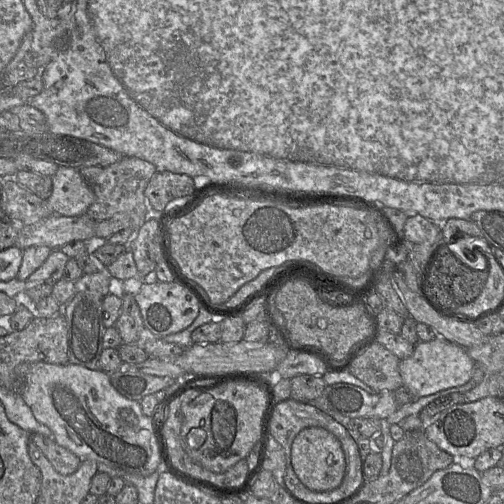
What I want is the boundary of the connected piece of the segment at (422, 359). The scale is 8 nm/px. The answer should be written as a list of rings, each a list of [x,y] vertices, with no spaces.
[[[437,336],[428,342],[419,341],[412,355],[400,360],[399,371],[403,385],[417,397],[423,397],[467,383],[472,378],[474,363],[465,348]]]

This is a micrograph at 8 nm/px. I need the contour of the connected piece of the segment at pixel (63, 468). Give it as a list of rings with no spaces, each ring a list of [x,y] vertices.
[[[34,433],[31,434],[31,441],[44,453],[61,475],[71,475],[79,468],[81,459],[67,448],[59,445],[52,437]]]

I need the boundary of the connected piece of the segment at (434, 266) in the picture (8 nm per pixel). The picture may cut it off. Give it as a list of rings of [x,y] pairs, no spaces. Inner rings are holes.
[[[440,242],[433,250],[424,268],[422,293],[439,312],[458,314],[455,310],[472,303],[488,281],[487,267],[484,265],[487,250],[465,248],[461,243]]]

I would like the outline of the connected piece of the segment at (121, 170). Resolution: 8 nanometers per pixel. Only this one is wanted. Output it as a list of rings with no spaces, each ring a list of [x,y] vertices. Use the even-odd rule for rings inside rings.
[[[123,157],[109,166],[84,167],[79,171],[95,194],[95,202],[86,213],[93,220],[106,220],[118,213],[126,213],[134,219],[134,227],[129,228],[138,230],[146,219],[157,215],[158,212],[149,207],[145,197],[148,182],[157,173],[157,168],[150,162],[137,157]]]

